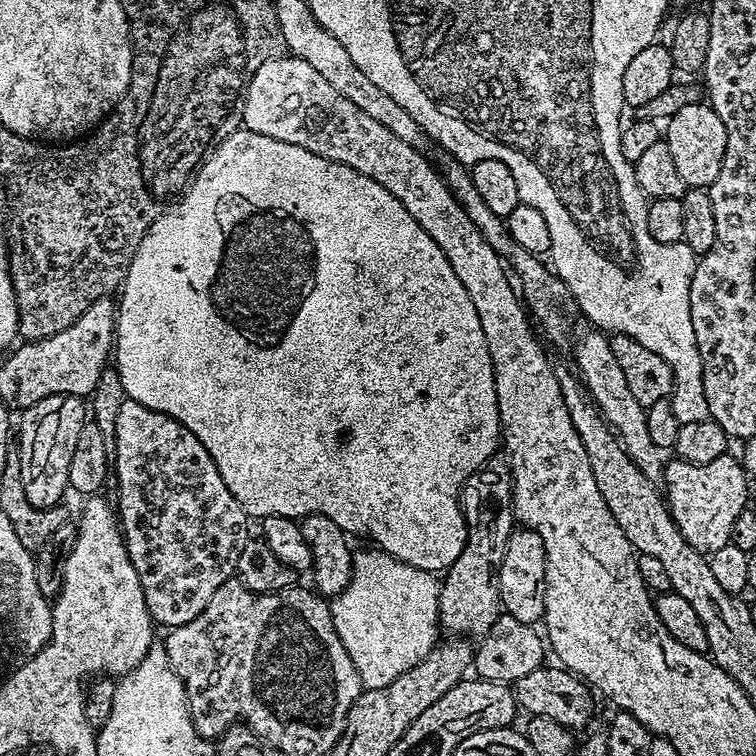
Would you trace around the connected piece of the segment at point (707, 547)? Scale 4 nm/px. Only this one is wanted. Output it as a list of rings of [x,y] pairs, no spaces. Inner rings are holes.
[[[732,454],[720,456],[706,465],[694,465],[672,458],[665,463],[662,477],[662,488],[672,521],[678,526],[682,538],[686,538],[694,550],[705,554],[722,550],[722,546],[729,544],[734,518],[746,510],[747,504],[744,503],[748,500],[748,483],[750,480],[743,464]]]

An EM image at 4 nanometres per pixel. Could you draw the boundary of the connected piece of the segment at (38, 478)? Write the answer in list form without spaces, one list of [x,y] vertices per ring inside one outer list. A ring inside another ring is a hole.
[[[79,396],[46,397],[23,416],[18,447],[26,498],[30,498],[30,506],[35,508],[55,508],[63,501],[60,499],[64,492],[69,491],[70,458],[74,458],[74,446],[78,446],[80,435],[86,430],[85,401]]]

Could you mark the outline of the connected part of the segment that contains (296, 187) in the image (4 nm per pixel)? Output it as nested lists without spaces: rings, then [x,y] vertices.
[[[247,130],[231,132],[224,141],[216,145],[210,158],[205,159],[204,163],[200,165],[194,179],[187,185],[183,195],[179,197],[178,203],[165,210],[152,223],[150,230],[142,238],[130,266],[125,271],[124,283],[119,296],[115,322],[114,367],[120,376],[125,397],[150,410],[158,410],[162,414],[174,418],[182,426],[186,426],[186,430],[190,430],[190,434],[194,434],[194,438],[198,438],[198,442],[206,448],[218,474],[222,476],[222,482],[226,482],[230,494],[240,503],[240,509],[245,514],[249,517],[257,516],[257,518],[284,516],[288,520],[295,521],[306,516],[325,516],[346,534],[351,534],[353,537],[355,537],[354,535],[369,536],[372,539],[369,541],[380,551],[390,554],[418,570],[437,574],[443,573],[456,561],[458,554],[462,554],[462,546],[466,542],[468,528],[464,524],[464,515],[460,513],[460,487],[464,485],[466,478],[470,478],[470,474],[474,474],[474,470],[478,470],[484,463],[497,455],[502,444],[500,411],[496,397],[496,375],[492,369],[490,350],[486,346],[486,334],[482,334],[482,322],[478,322],[478,310],[474,310],[474,302],[470,302],[470,294],[466,294],[466,286],[462,286],[462,282],[458,282],[458,274],[454,274],[454,270],[450,266],[446,254],[442,254],[438,242],[434,242],[434,238],[430,238],[430,234],[426,234],[426,230],[422,230],[422,226],[418,226],[418,222],[414,222],[414,218],[406,210],[406,206],[402,206],[402,202],[398,202],[398,198],[394,198],[394,194],[390,194],[390,190],[386,190],[381,184],[366,178],[361,172],[350,166],[322,158],[297,144],[282,142],[278,138],[270,138],[266,134]]]

